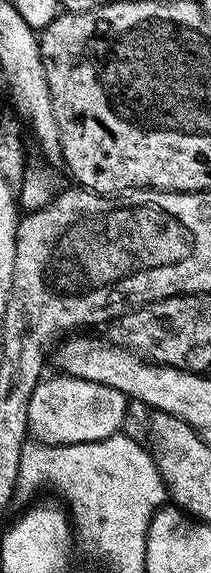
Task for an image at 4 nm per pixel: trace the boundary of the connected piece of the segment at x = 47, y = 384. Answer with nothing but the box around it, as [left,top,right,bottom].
[28,373,128,444]

